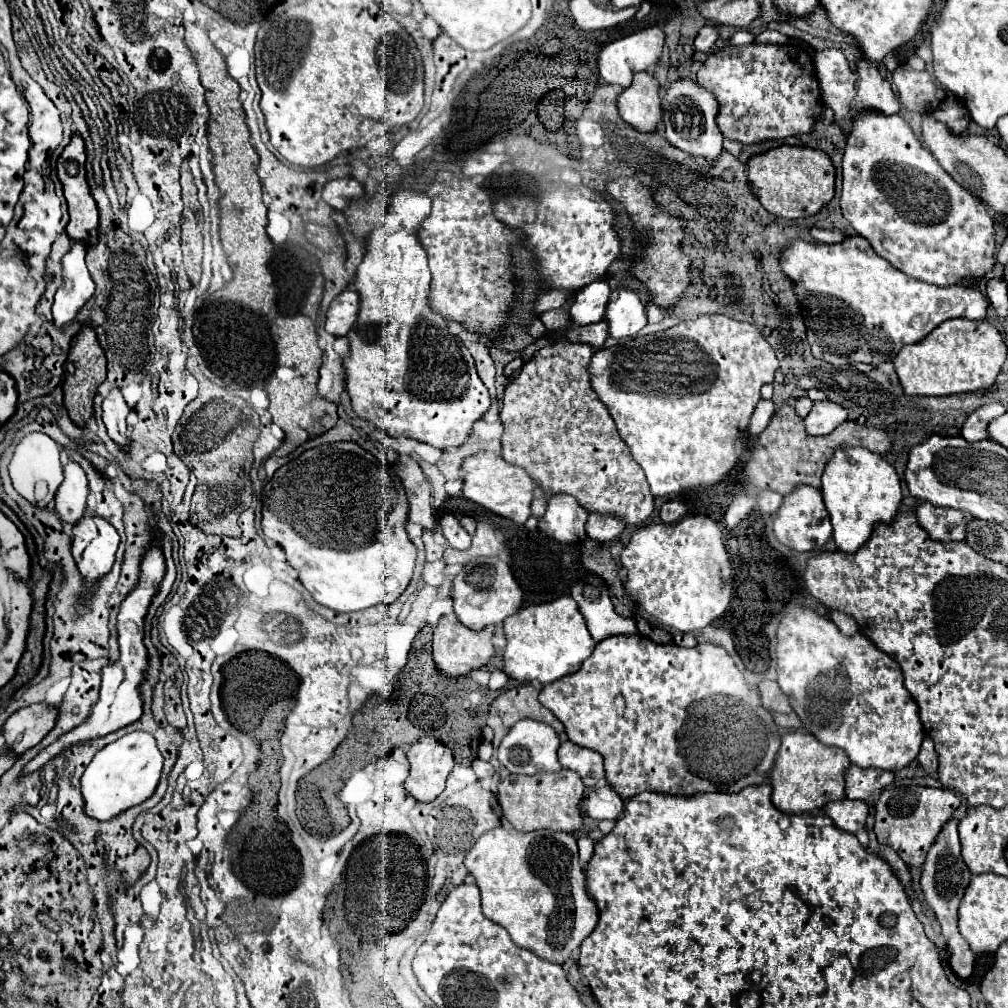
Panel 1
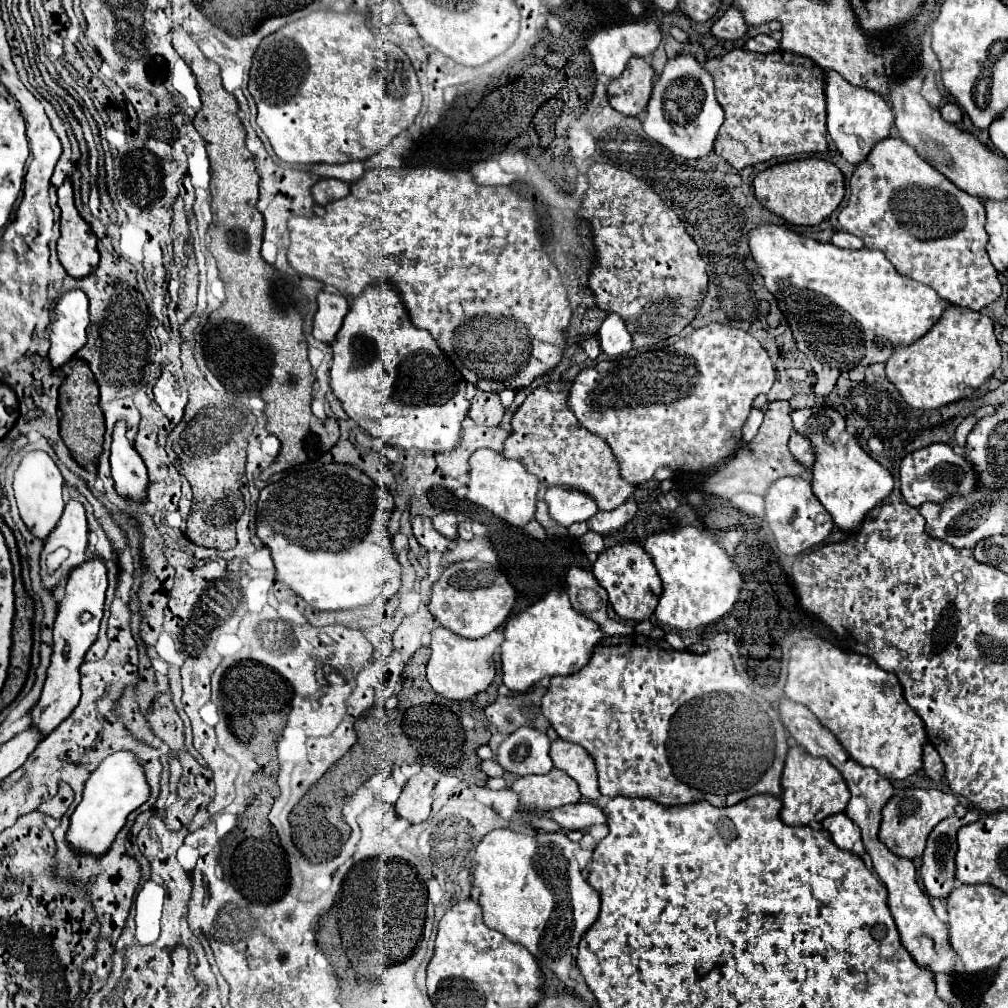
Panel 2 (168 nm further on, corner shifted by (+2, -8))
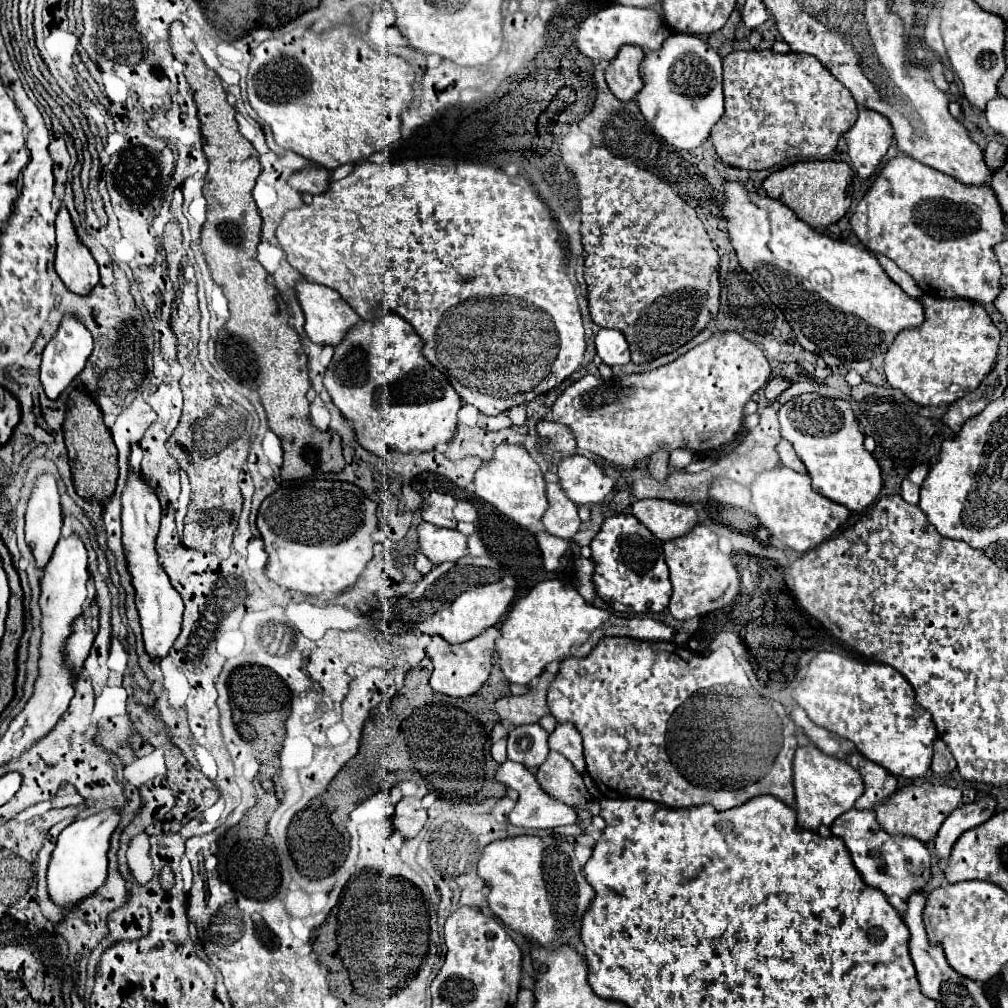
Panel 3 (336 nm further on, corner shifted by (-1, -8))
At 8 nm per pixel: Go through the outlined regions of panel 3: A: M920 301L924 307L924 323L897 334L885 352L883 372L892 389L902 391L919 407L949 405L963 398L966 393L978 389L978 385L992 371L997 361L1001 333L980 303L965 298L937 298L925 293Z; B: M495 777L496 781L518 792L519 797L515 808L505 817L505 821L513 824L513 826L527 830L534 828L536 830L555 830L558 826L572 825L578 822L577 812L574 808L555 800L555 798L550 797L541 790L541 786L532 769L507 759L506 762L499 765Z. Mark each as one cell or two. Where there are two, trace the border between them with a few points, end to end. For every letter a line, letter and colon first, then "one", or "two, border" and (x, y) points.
A: one
B: one

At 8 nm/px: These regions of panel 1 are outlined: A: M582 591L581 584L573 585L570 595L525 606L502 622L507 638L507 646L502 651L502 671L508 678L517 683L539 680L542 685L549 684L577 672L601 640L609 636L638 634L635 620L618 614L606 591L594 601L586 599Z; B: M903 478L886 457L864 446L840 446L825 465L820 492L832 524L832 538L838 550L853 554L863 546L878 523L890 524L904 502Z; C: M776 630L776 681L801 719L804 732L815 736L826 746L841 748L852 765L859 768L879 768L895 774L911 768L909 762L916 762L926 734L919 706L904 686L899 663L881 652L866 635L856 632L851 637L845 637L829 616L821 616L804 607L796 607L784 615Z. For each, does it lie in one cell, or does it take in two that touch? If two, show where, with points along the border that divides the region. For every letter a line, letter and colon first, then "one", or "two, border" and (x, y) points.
A: two, border (571, 594), (578, 610), (583, 616), (586, 628), (596, 642)
B: one
C: one

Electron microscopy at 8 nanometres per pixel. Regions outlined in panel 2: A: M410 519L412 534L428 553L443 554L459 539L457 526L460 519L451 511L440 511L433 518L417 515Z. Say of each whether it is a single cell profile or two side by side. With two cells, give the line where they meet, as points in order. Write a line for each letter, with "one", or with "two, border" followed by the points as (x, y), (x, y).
A: two, border (432, 518), (431, 521), (434, 527), (453, 541)

